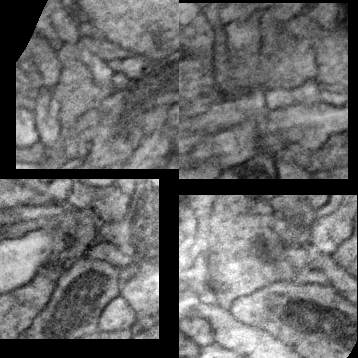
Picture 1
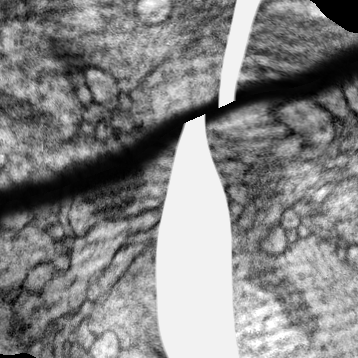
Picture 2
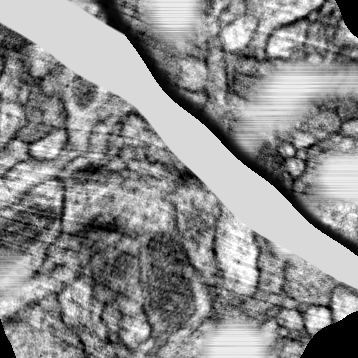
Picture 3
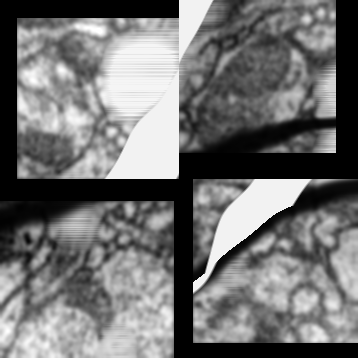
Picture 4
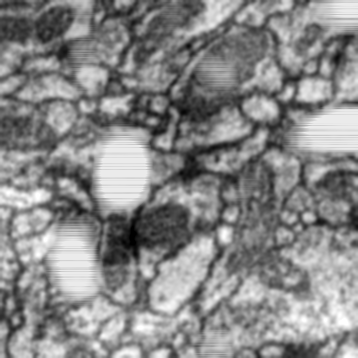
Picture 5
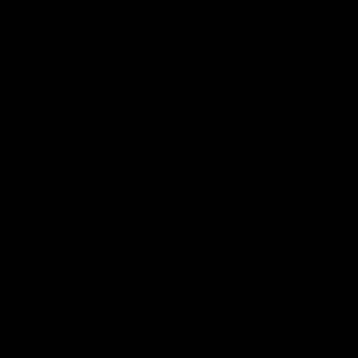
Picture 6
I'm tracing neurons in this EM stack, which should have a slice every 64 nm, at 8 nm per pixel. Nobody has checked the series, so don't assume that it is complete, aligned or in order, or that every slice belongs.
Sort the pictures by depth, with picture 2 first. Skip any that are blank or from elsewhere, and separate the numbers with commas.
2, 4, 5, 3, 1

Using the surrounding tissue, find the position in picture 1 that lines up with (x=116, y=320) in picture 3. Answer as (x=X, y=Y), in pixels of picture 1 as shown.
(x=121, y=332)

